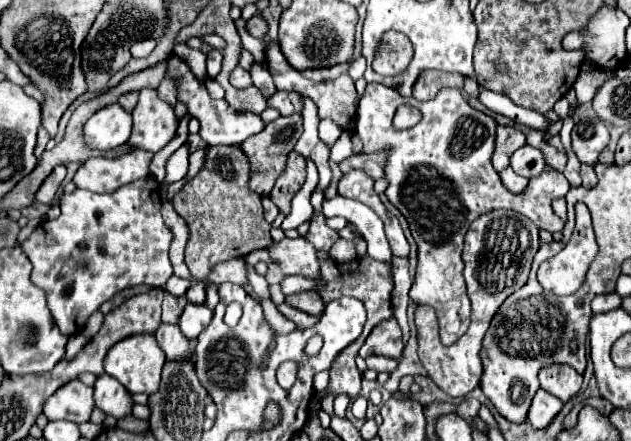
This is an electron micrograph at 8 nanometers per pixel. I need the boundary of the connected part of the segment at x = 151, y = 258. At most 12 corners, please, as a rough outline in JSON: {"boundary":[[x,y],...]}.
{"boundary":[[153,176],[61,196],[21,248],[63,334],[173,276]]}

